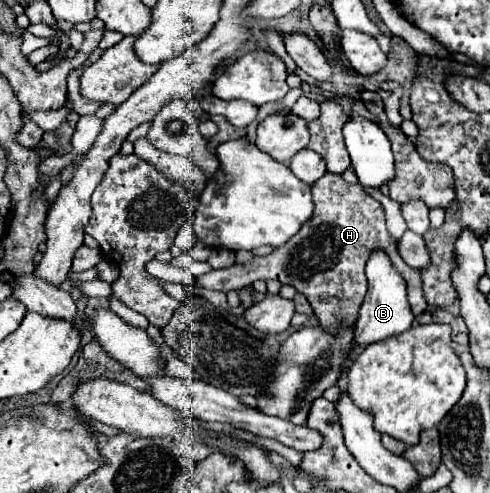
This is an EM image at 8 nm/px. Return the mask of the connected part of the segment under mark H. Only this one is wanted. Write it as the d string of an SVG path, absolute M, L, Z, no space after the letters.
M325 173L317 183L313 183L313 201L315 211L311 219L295 237L291 237L291 241L287 241L267 257L255 257L255 261L249 265L233 265L221 271L209 271L207 275L197 279L197 285L227 293L231 289L251 287L259 279L277 279L281 283L289 283L307 297L321 327L329 335L335 335L341 329L339 325L351 327L351 323L357 321L357 313L365 297L365 263L371 253L379 249L389 255L391 265L405 279L413 315L421 315L427 309L427 301L421 289L421 273L405 265L399 257L395 249L397 241L387 233L381 203L365 195L361 185L351 187L333 173Z

